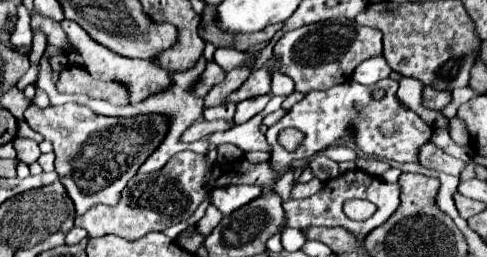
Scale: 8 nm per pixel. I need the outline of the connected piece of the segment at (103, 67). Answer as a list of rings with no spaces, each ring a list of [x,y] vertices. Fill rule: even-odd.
[[[67,19],[61,21],[61,27],[63,31],[67,33],[67,39],[69,39],[69,45],[71,49],[83,57],[85,61],[85,69],[91,73],[91,77],[95,79],[103,79],[103,81],[113,81],[113,79],[119,79],[127,85],[127,89],[131,89],[131,103],[139,103],[155,93],[161,93],[165,89],[171,87],[171,77],[167,71],[159,69],[155,63],[151,61],[145,61],[145,59],[127,59],[127,57],[121,57],[117,53],[111,53],[109,49],[105,49],[103,45],[95,43],[85,29],[81,29],[77,23],[71,23]]]

